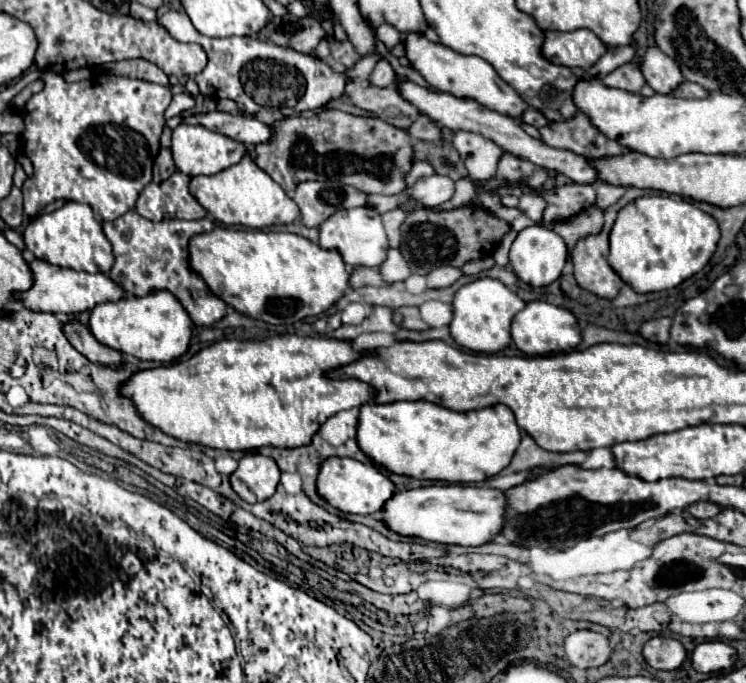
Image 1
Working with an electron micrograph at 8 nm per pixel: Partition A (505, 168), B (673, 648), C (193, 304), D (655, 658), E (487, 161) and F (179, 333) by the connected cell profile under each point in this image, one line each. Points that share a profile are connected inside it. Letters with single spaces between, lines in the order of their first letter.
A
B D
C
E
F

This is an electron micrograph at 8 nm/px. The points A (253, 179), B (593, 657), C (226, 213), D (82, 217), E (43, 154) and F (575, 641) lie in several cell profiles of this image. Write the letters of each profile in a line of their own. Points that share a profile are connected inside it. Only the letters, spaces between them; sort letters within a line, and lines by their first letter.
A C
B F
D
E

